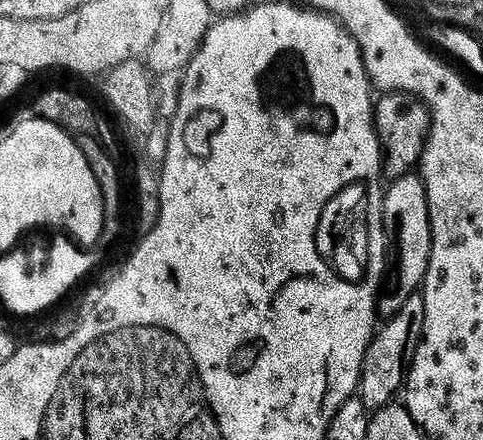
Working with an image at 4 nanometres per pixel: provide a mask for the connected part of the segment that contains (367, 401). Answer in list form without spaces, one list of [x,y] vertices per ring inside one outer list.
[[[416,293],[401,305],[401,309],[392,319],[386,320],[376,330],[369,349],[365,353],[363,374],[359,380],[357,398],[367,406],[368,412],[374,413],[380,407],[390,407],[395,399],[404,394],[407,386],[407,374],[411,371],[411,362],[423,340],[425,329],[425,301],[422,294]]]

